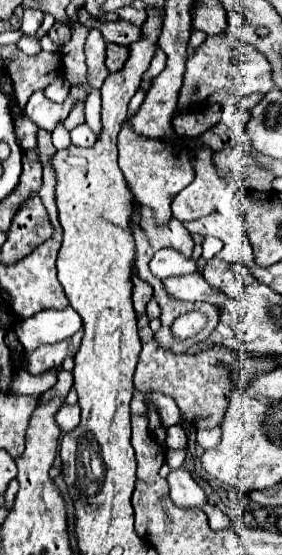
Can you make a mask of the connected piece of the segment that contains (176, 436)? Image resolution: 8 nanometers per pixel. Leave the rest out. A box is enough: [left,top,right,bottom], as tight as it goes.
[166,425,187,449]

